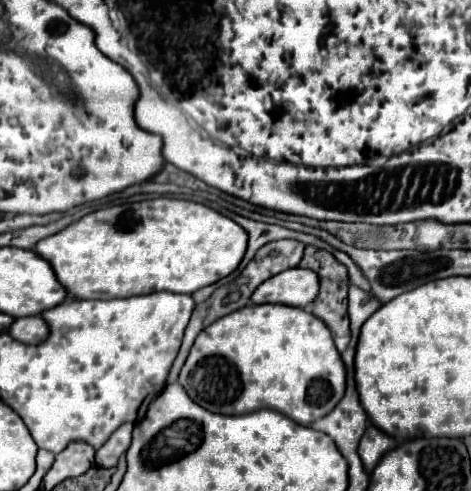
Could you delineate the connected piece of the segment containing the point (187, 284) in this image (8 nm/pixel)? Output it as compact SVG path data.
M154 198L134 204L108 206L86 214L66 230L48 236L36 244L36 254L42 256L54 268L58 282L70 292L72 298L130 298L150 292L176 292L192 294L204 286L218 282L234 272L246 252L246 232L238 228L230 218L214 212L208 206L186 200Z

